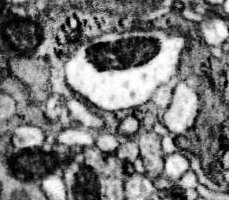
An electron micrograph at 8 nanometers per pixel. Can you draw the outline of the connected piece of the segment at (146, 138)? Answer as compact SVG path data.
M146 131L140 135L140 157L144 161L148 177L162 175L165 154L160 147L160 135L156 135L154 131Z

